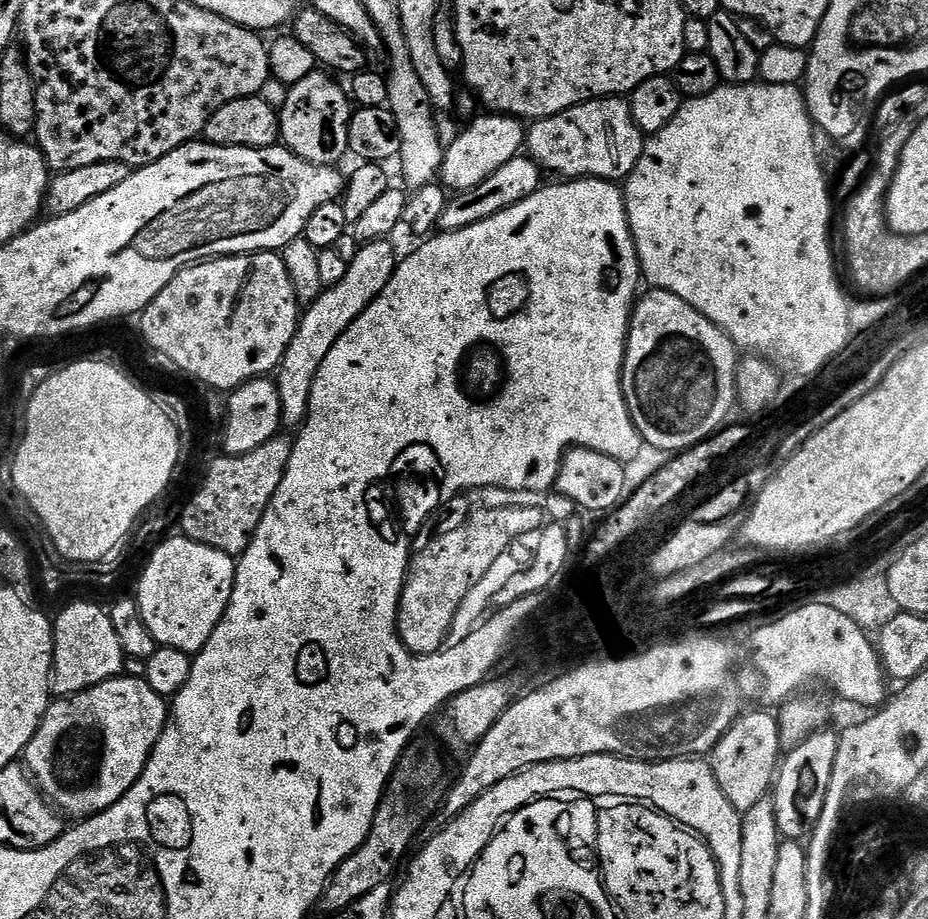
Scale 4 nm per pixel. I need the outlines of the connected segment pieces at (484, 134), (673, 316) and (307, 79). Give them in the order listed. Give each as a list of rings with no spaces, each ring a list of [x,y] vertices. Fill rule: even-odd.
[[[499,114],[477,115],[473,123],[461,136],[456,136],[444,149],[444,161],[440,167],[439,183],[453,188],[453,193],[459,194],[486,182],[494,170],[502,170],[506,162],[521,155],[526,144],[525,121],[515,116],[501,116]]]
[[[652,288],[649,293],[649,296],[641,295],[638,303],[632,309],[630,335],[624,347],[622,383],[624,385],[626,406],[632,409],[632,421],[636,429],[640,431],[641,441],[646,442],[647,447],[649,444],[652,448],[672,448],[671,450],[693,448],[697,442],[707,440],[713,432],[719,432],[725,421],[729,419],[729,417],[727,418],[728,408],[737,407],[736,370],[738,367],[738,355],[736,356],[736,352],[738,353],[738,346],[718,325],[705,320],[701,312],[696,312],[694,306],[682,302],[682,298],[678,298],[672,295],[671,292],[667,292],[661,288]]]
[[[317,70],[306,74],[297,84],[289,87],[286,102],[278,109],[280,140],[283,147],[308,164],[331,168],[349,155],[348,131],[354,105],[349,93],[332,80],[327,71]]]

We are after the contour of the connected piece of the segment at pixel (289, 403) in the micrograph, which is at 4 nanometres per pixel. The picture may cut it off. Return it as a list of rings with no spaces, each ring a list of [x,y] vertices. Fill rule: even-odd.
[[[388,240],[361,243],[360,249],[348,260],[348,269],[346,274],[342,274],[342,282],[333,288],[323,289],[310,306],[303,309],[294,338],[274,373],[280,395],[280,419],[285,429],[299,429],[307,418],[314,378],[326,354],[330,354],[334,342],[338,342],[344,331],[380,297],[384,287],[393,283],[395,276],[392,275],[398,272],[398,256],[396,260],[390,245]]]

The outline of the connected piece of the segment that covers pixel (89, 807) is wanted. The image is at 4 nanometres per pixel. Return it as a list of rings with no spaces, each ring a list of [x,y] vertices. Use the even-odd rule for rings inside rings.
[[[118,675],[113,680],[90,686],[73,696],[53,699],[40,720],[34,738],[24,749],[22,760],[29,777],[44,795],[44,799],[65,817],[96,816],[122,799],[134,786],[134,782],[138,782],[165,724],[170,719],[170,708],[165,697],[150,690],[148,681],[139,675],[128,675]]]

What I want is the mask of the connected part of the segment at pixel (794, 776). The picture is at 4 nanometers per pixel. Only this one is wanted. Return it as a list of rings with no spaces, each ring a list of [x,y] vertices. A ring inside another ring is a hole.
[[[819,730],[808,735],[783,757],[774,781],[773,804],[779,835],[784,840],[803,841],[815,828],[824,809],[828,783],[832,780],[834,762],[840,745],[835,731]]]

